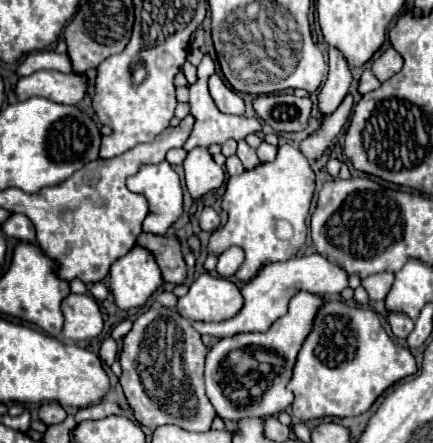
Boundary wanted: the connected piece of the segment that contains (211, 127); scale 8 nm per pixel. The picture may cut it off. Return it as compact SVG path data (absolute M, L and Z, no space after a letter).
M209 55L203 56L199 68L197 68L197 82L193 86L189 86L189 104L191 104L191 116L195 118L193 124L193 132L185 142L185 150L191 150L195 146L211 146L211 144L225 144L227 140L241 140L251 132L259 132L261 130L261 122L257 118L247 118L247 116L229 116L219 112L219 108L215 106L209 90L207 90L207 78L213 74L215 64L213 58Z

